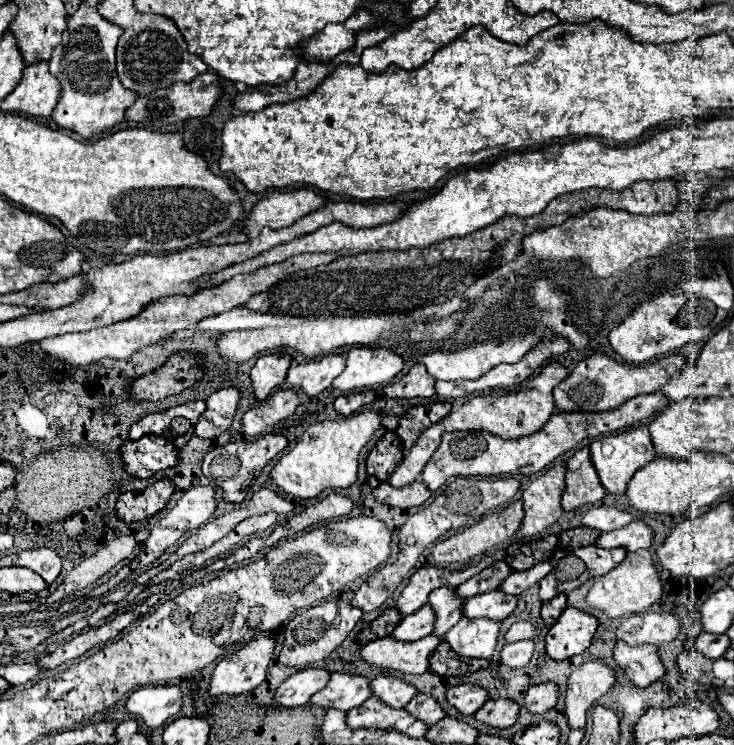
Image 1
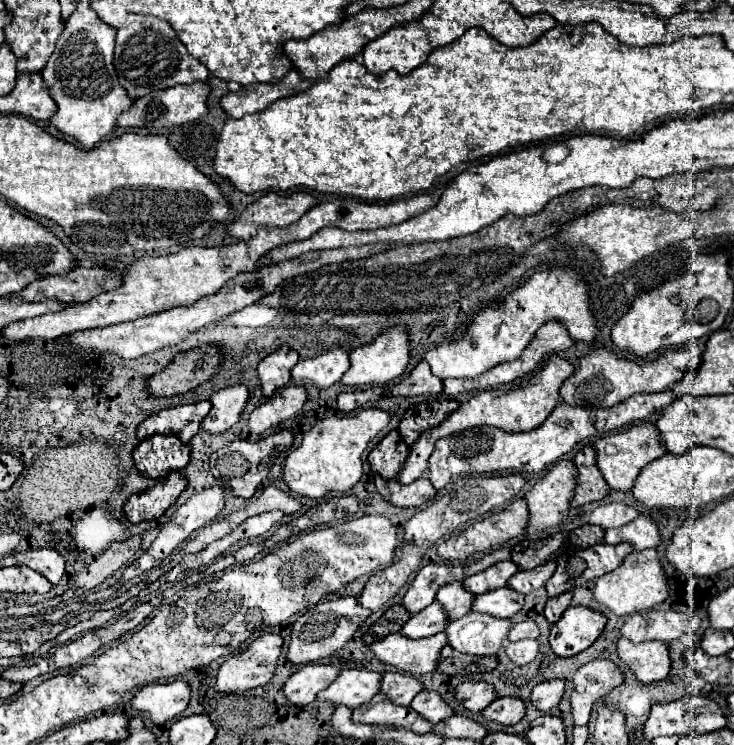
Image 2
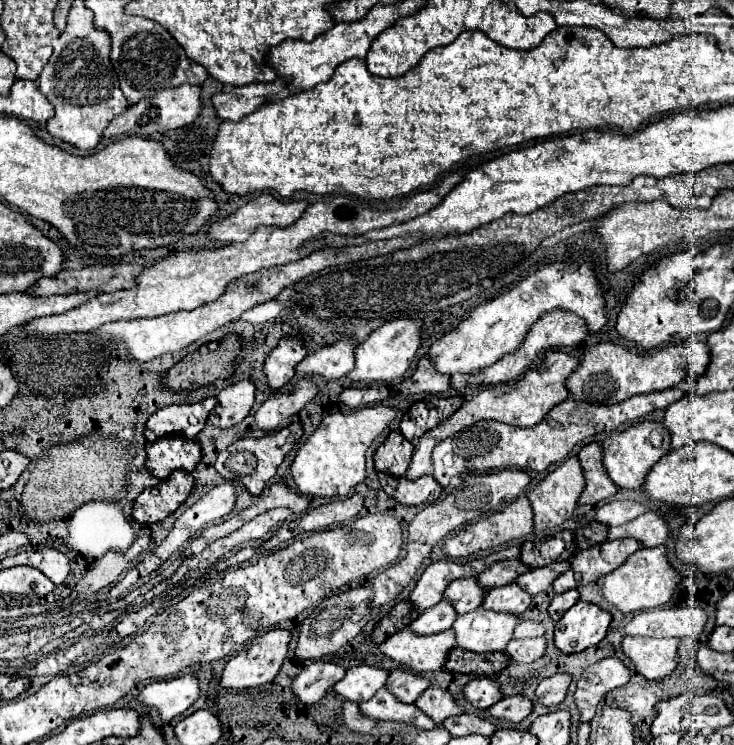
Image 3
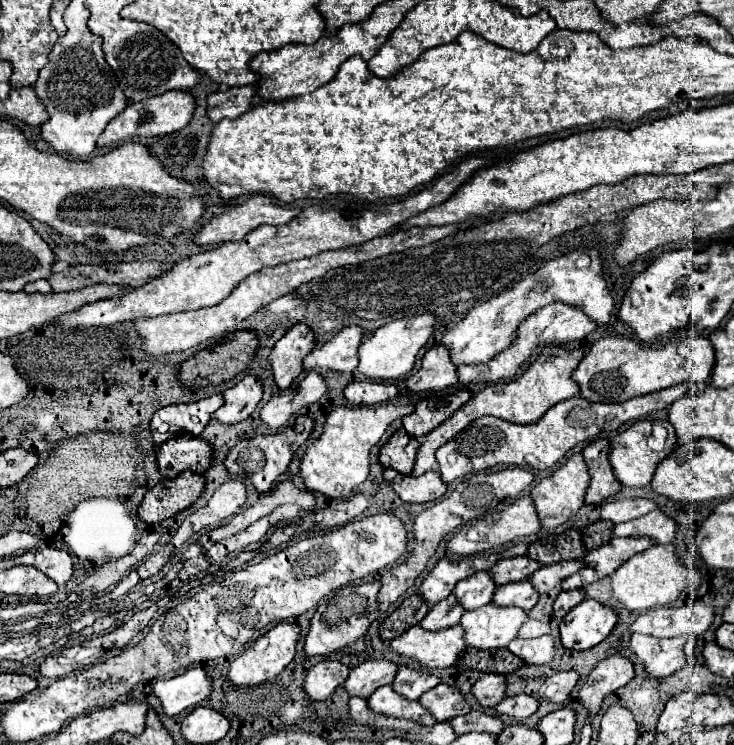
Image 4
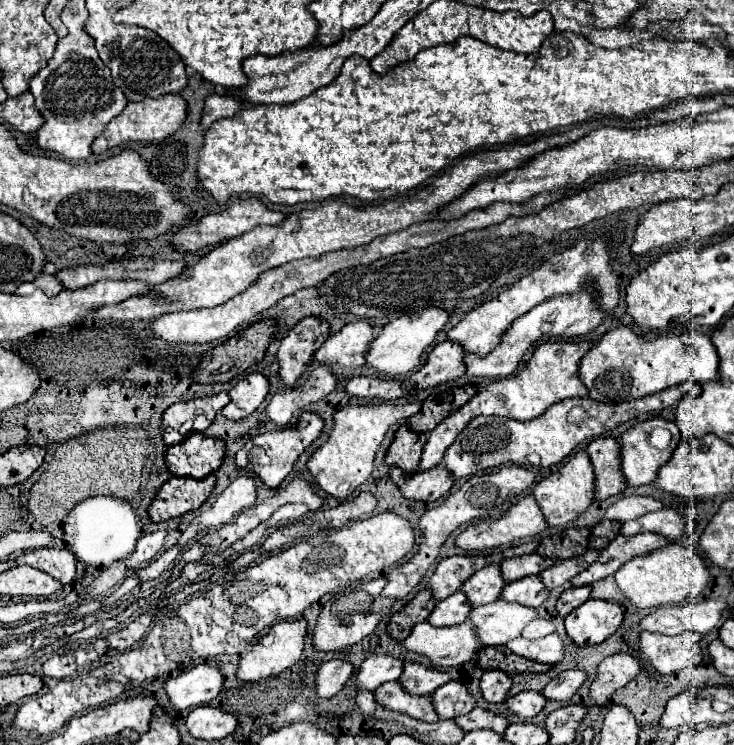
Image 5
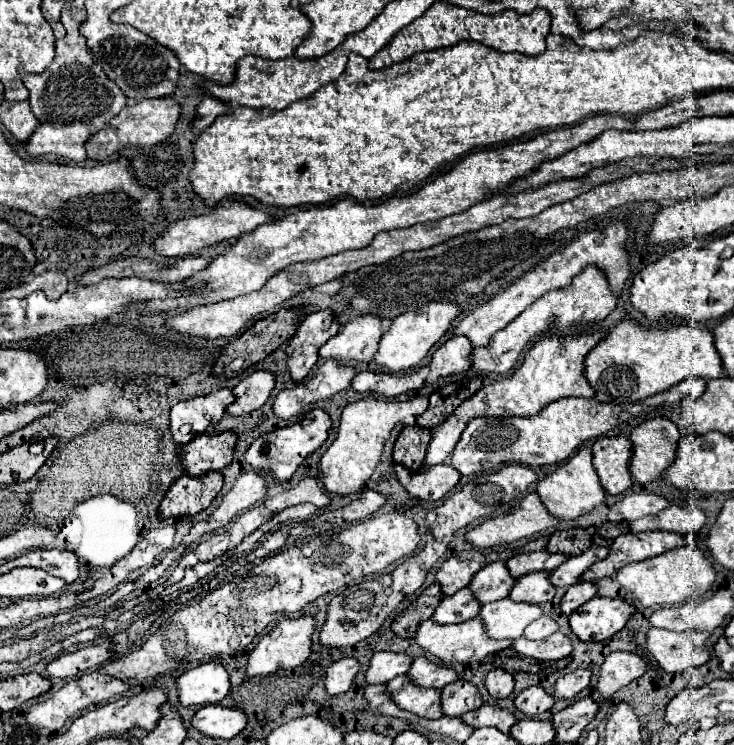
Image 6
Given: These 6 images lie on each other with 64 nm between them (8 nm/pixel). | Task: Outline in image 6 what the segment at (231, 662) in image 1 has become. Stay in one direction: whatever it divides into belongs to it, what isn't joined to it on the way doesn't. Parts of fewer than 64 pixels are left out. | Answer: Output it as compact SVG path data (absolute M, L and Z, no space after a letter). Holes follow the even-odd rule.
M300 616L300 618L284 618L280 620L272 632L268 632L260 644L252 650L252 654L248 656L248 666L246 666L246 674L248 676L268 676L272 672L278 670L286 670L286 668L296 668L300 664L304 664L312 652L312 634L316 628L316 620L312 616Z

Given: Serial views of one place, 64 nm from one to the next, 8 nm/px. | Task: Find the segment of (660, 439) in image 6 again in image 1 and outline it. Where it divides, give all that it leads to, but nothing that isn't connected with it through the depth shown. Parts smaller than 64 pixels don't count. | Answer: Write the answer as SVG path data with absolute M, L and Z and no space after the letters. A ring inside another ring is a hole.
M636 426L636 428L624 430L616 436L594 440L590 444L590 452L592 452L592 462L596 466L602 486L614 494L624 494L626 486L628 486L630 478L636 474L636 470L640 470L642 466L646 466L648 462L652 462L656 458L656 450L654 450L654 444L652 444L652 438L650 438L650 432L646 426Z

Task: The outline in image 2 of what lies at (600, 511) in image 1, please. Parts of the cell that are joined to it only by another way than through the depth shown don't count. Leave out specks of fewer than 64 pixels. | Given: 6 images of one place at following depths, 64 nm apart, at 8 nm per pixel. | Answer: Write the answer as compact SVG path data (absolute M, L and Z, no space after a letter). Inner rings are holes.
M608 502L608 504L600 504L592 510L590 524L598 524L604 530L618 528L618 526L624 526L630 520L634 520L638 514L640 512L634 506L626 506L622 502Z

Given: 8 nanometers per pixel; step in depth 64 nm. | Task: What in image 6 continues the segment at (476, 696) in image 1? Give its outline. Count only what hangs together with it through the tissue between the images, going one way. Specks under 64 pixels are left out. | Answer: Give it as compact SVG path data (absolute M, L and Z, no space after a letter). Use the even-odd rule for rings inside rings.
M496 668L486 676L486 688L488 688L490 696L506 698L514 690L514 676L502 668Z

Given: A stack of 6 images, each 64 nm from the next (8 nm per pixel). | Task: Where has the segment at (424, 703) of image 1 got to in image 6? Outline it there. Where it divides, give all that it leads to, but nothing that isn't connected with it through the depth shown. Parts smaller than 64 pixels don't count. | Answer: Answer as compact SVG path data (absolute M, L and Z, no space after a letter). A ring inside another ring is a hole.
M458 680L442 688L442 710L448 716L462 716L476 708L478 688L472 682ZM474 700L474 702L472 702Z

